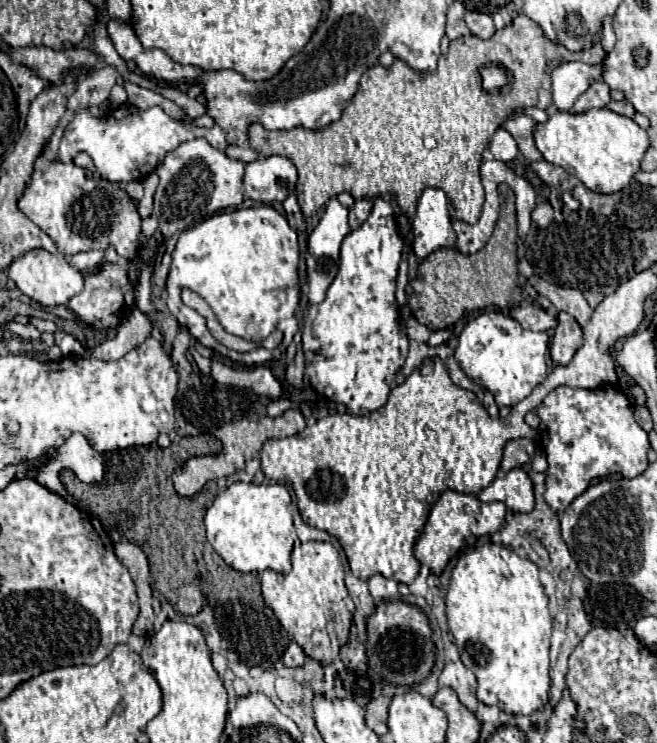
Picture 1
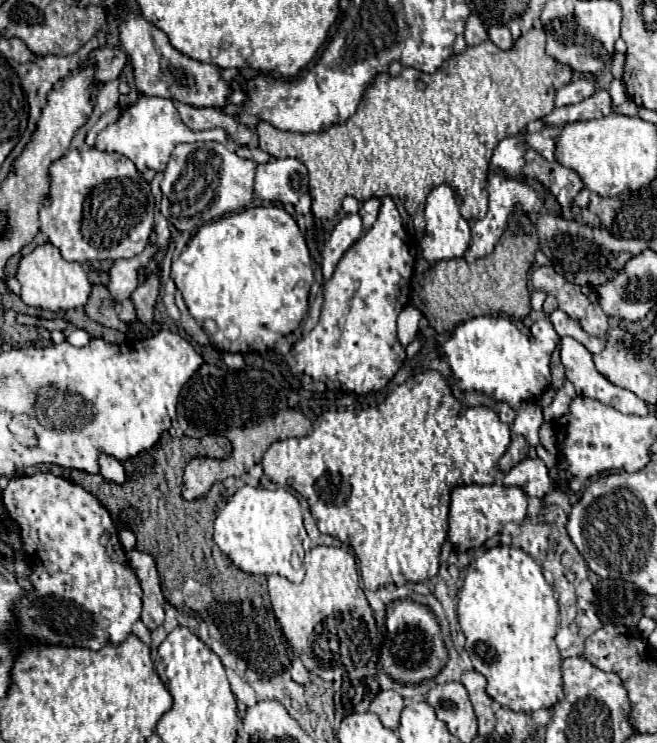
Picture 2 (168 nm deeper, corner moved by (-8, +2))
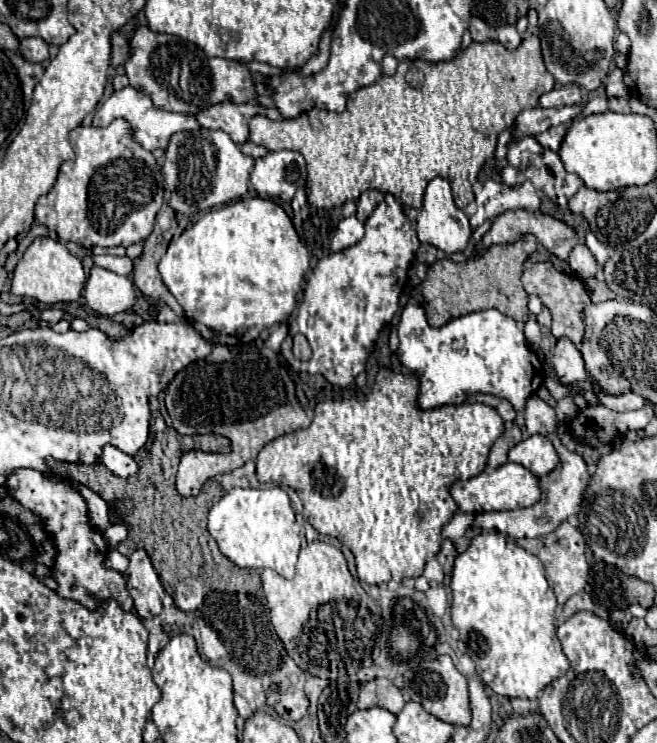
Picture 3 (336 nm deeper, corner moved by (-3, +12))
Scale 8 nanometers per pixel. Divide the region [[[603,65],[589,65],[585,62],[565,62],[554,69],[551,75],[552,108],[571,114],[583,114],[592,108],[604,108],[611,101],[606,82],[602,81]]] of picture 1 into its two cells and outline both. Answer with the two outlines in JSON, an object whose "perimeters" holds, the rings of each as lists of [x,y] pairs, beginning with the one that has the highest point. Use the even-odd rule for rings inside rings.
{"perimeters":[[[[565,62],[554,69],[551,75],[552,108],[568,111],[580,95],[593,82],[601,81],[603,65],[589,65],[585,62]]],[[[602,80],[593,82],[567,112],[571,112],[571,114],[583,114],[592,108],[607,107],[607,104],[611,101],[610,91],[611,89],[606,82]]]]}

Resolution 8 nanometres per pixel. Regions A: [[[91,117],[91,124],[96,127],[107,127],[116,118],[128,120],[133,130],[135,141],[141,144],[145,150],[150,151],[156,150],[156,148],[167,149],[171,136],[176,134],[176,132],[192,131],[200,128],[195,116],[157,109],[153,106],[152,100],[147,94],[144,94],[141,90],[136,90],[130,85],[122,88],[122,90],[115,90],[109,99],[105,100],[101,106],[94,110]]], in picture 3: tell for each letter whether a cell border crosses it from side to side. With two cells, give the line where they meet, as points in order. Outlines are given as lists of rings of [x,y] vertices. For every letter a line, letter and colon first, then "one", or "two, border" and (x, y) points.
A: one

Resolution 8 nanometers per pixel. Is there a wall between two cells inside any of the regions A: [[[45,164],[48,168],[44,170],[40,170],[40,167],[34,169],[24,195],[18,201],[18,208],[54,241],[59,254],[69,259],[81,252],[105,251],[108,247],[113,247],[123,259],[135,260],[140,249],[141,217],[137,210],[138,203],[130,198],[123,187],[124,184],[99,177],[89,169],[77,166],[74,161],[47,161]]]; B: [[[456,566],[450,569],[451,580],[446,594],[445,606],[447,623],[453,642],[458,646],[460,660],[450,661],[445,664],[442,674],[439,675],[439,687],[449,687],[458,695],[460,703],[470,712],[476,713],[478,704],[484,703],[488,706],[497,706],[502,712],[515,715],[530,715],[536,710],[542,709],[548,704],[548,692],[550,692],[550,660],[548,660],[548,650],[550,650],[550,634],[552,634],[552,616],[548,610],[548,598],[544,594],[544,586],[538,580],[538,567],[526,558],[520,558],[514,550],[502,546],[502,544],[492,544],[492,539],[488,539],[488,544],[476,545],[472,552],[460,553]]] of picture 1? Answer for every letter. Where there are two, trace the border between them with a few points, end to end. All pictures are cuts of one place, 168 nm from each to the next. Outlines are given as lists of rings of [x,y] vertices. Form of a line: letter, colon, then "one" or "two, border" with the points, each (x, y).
A: one
B: two, border (459, 660), (475, 675), (476, 696), (479, 702)

